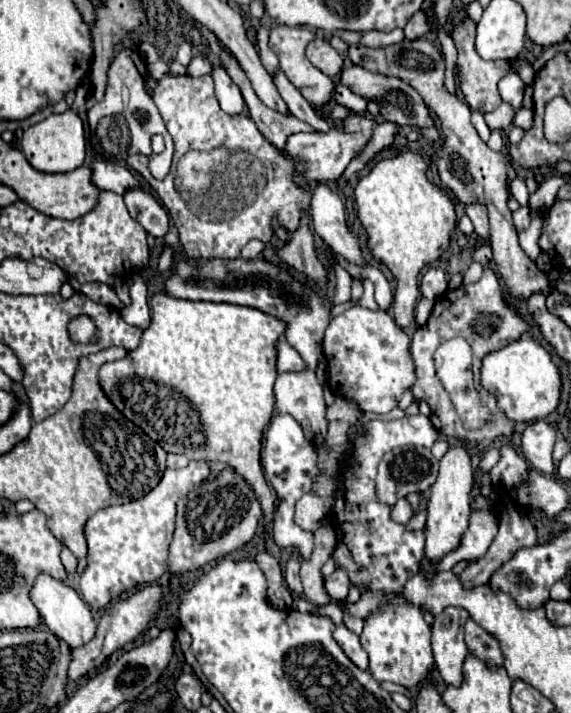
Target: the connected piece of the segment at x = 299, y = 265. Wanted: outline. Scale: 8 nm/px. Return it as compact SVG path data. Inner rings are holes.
M302 210L300 226L290 234L290 240L278 252L280 260L298 272L312 278L318 286L326 286L326 270L314 250L314 234L310 230L310 210Z

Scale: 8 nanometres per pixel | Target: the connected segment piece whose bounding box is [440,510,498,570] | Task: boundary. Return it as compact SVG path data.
M474 510L470 516L470 528L456 552L450 552L440 562L440 570L452 570L456 562L460 560L478 560L486 554L488 546L492 544L492 538L498 532L498 520L492 512L480 512Z

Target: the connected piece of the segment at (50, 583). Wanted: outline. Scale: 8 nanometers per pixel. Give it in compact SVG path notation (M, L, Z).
M40 572L34 580L28 596L34 602L34 606L38 608L44 626L52 634L56 634L60 640L68 642L72 648L78 648L80 644L86 644L88 640L92 640L92 636L96 632L96 622L92 618L88 604L84 604L84 600L80 598L80 594L74 588L66 586L62 580L56 580L56 578Z

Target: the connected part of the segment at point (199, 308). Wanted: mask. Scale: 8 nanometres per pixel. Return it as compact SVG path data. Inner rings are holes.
M154 294L152 300L150 300L150 308L152 308L152 322L150 326L142 332L142 338L140 338L140 344L138 348L134 348L132 352L126 354L126 358L122 360L114 360L114 362L108 362L108 364L102 364L100 372L98 372L98 382L100 382L100 388L104 390L104 394L108 396L108 400L128 418L132 420L136 426L140 426L152 440L156 440L166 452L180 452L184 454L184 448L192 448L192 444L202 444L204 446L198 450L198 458L204 458L204 460L210 460L210 462L224 462L228 466L232 466L250 486L252 490L256 492L258 500L260 500L260 506L264 510L264 522L268 524L272 520L272 512L274 512L274 494L272 490L268 488L268 482L264 480L264 472L262 472L262 466L260 466L260 440L262 440L262 430L268 426L268 420L272 418L272 412L274 412L274 380L276 380L276 340L284 334L284 324L280 324L280 320L276 320L274 316L268 316L256 308L246 308L246 306L234 306L234 304L214 304L214 302L190 302L190 300L178 300L178 298L172 298L172 296L166 296L166 294ZM188 402L196 408L200 420L196 420L196 412L192 412L192 408L188 408Z

